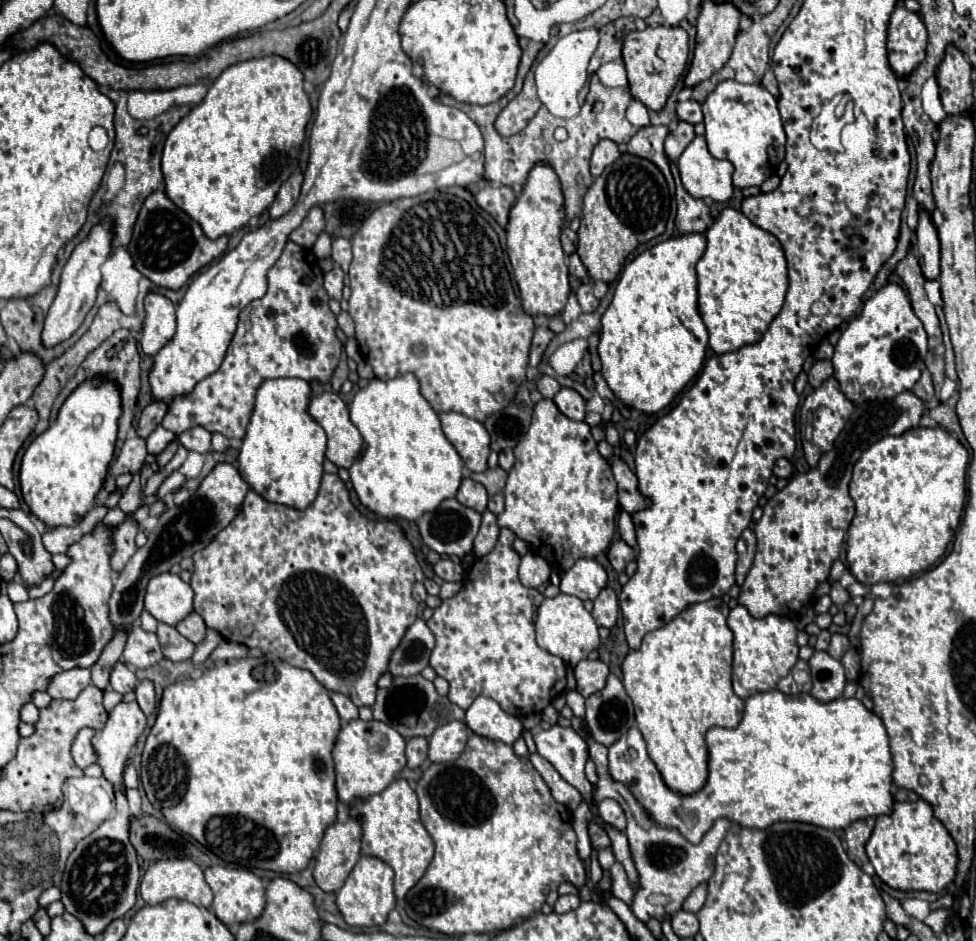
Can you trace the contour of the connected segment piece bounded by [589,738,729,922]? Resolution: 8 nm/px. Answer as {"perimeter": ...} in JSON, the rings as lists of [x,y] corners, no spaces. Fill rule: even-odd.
{"perimeter":[[[589,738],[589,754],[595,760],[595,766],[599,772],[599,784],[593,790],[593,800],[613,798],[625,810],[627,818],[625,834],[629,838],[631,858],[637,868],[637,874],[639,874],[639,886],[635,888],[631,912],[641,922],[649,922],[651,918],[657,918],[659,922],[663,922],[665,918],[675,916],[683,908],[683,902],[691,894],[693,888],[697,888],[699,884],[703,884],[711,878],[713,868],[715,868],[715,852],[717,852],[721,840],[725,838],[725,832],[729,828],[729,820],[719,818],[699,844],[691,844],[675,828],[655,826],[647,818],[647,814],[643,812],[639,802],[633,798],[633,794],[623,784],[611,780],[611,776],[607,774],[607,748],[605,746],[601,746],[599,742]],[[653,894],[663,894],[663,896],[653,896]]]}

